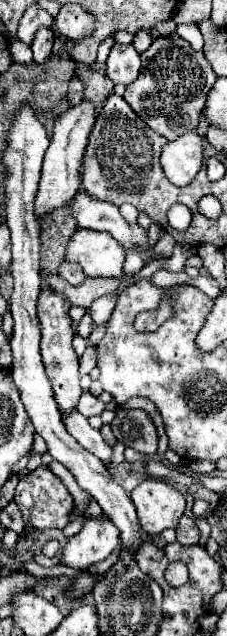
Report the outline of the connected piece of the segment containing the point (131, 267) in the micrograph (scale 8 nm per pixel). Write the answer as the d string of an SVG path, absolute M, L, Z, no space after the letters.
M124 247L124 253L126 253L126 261L124 261L124 275L126 277L134 277L140 273L140 269L144 267L144 261L140 257L140 247L136 247L136 251L132 249L126 249Z

